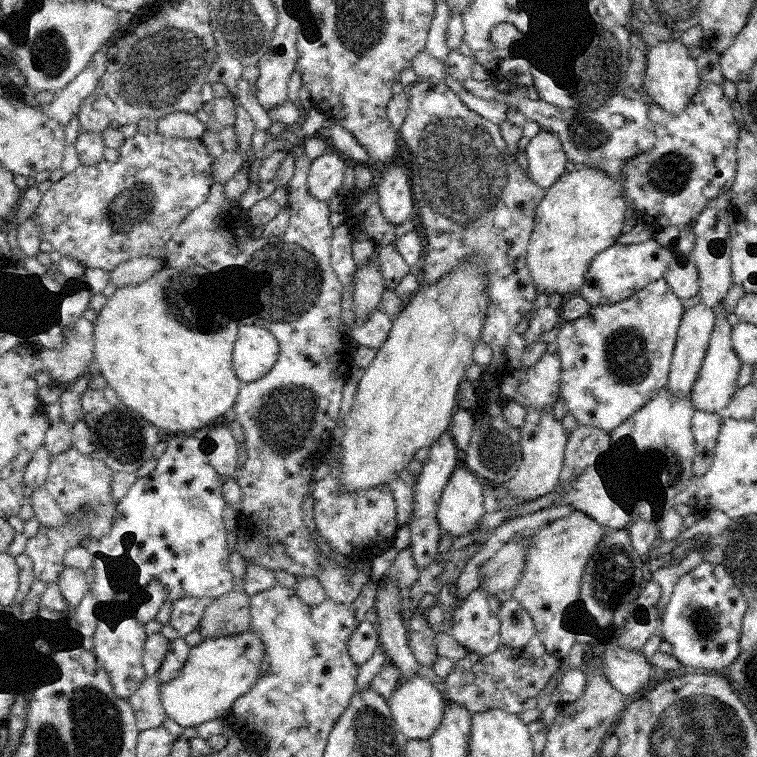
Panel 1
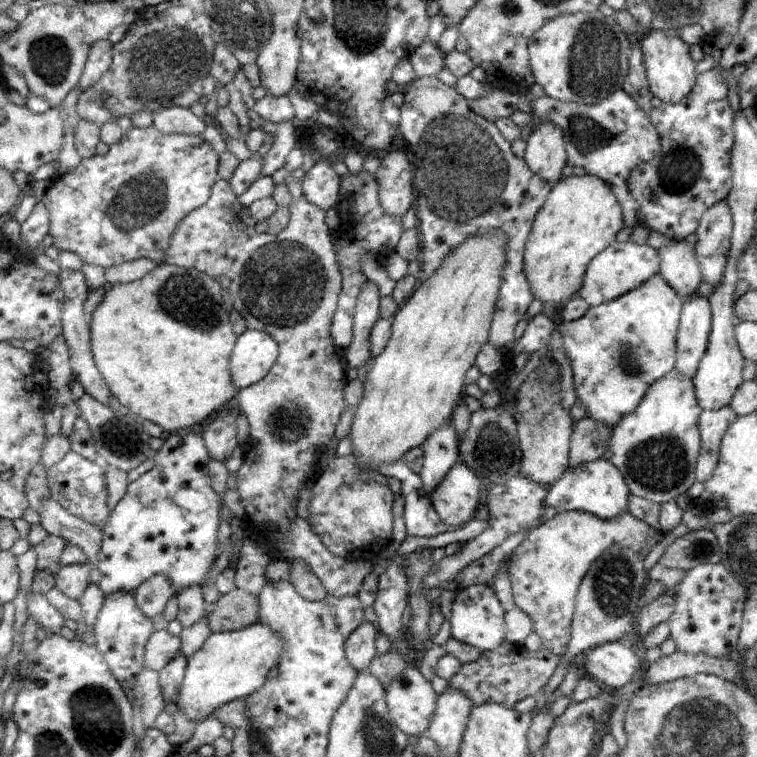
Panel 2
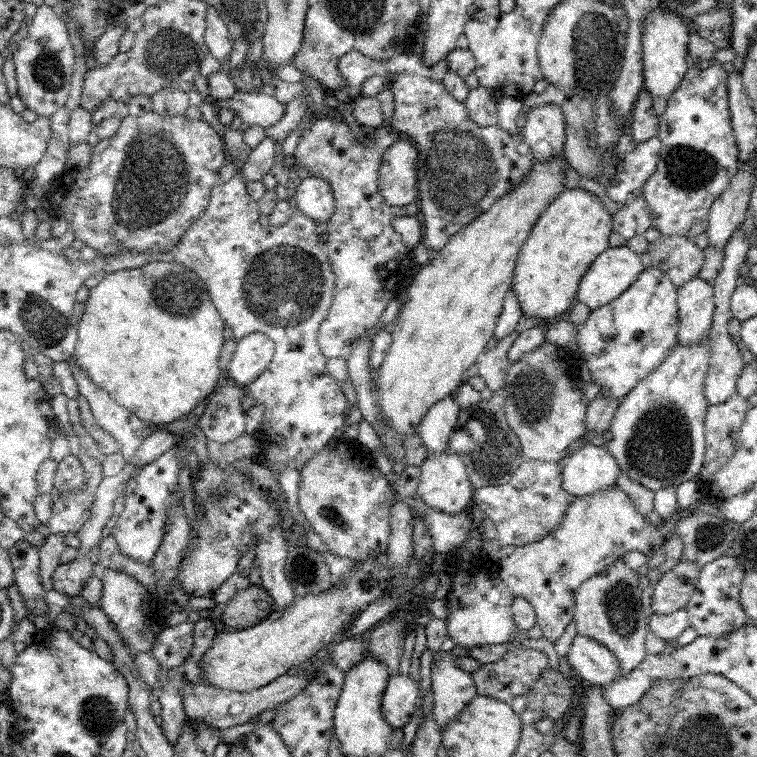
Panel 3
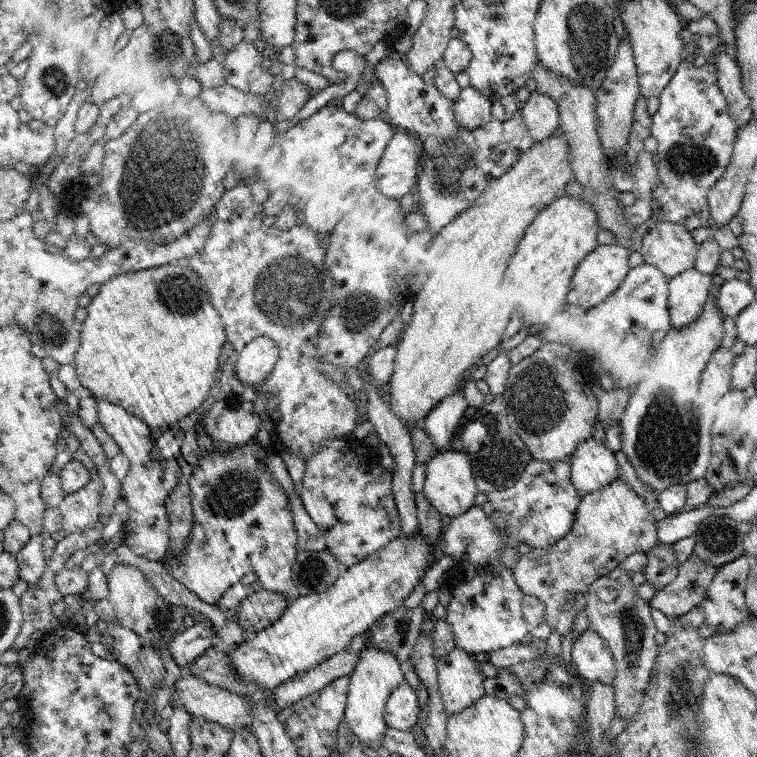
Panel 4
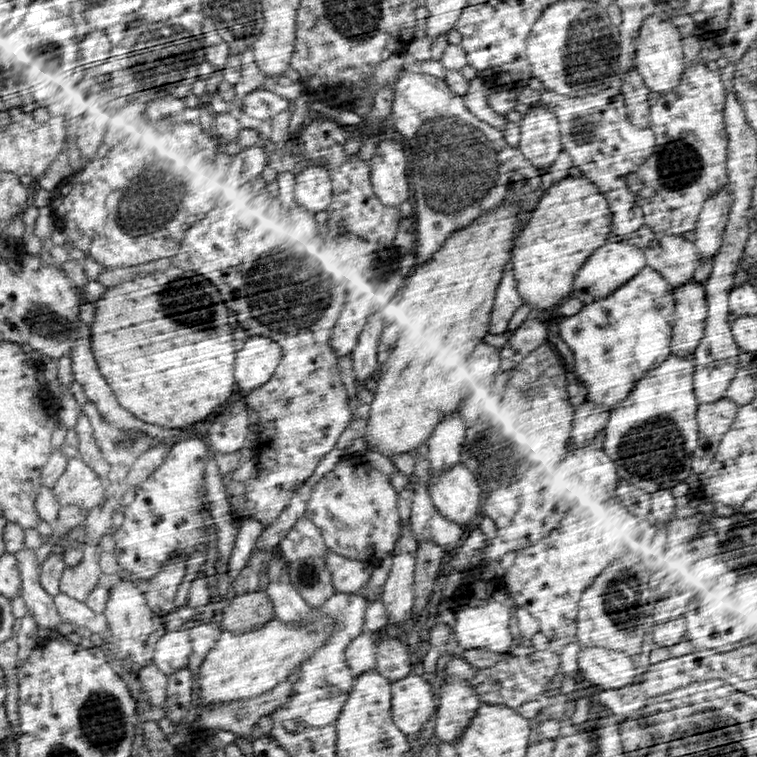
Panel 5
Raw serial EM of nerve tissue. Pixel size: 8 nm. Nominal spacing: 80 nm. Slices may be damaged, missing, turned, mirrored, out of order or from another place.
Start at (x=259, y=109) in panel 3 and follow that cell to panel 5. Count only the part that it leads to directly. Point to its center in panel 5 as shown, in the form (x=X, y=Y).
(x=261, y=105)

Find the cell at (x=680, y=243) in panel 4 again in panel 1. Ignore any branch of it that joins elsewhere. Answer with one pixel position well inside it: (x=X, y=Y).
(x=681, y=279)

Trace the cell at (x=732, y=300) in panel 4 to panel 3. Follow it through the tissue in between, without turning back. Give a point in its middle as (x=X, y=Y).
(x=745, y=301)

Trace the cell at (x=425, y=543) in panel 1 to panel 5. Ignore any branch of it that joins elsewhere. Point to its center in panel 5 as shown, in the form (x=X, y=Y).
(x=446, y=450)

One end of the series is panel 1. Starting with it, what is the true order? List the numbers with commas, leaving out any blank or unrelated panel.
1, 2, 5, 3, 4

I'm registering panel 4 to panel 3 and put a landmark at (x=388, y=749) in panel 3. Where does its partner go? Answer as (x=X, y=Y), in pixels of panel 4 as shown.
(x=394, y=753)

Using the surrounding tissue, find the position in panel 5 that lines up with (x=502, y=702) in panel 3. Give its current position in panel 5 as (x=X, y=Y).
(x=508, y=706)

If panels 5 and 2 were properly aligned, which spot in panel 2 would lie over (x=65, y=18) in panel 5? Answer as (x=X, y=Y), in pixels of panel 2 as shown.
(x=71, y=22)

